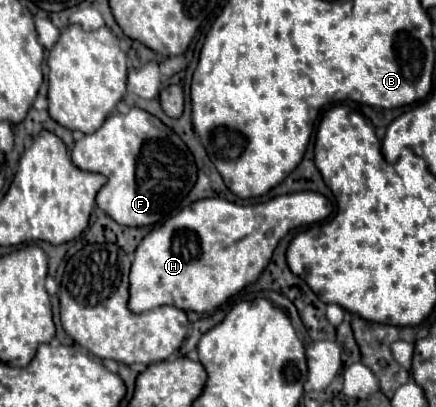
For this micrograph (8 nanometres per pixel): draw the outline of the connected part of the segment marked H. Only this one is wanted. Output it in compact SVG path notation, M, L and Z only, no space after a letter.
M301 191L291 195L275 197L267 203L257 205L235 205L225 199L201 199L181 213L173 215L159 227L155 227L135 251L129 277L129 309L133 313L147 313L163 305L173 305L183 311L209 313L221 307L229 297L237 295L249 283L257 281L263 269L269 265L277 243L293 229L319 223L331 215L333 207L321 193Z

